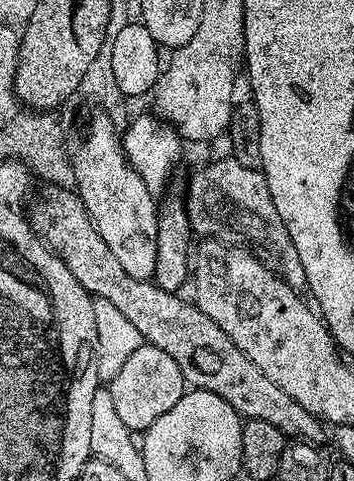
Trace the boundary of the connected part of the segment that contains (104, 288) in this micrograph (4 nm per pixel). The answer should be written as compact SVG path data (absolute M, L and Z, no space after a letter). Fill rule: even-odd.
M51 188L47 194L35 204L35 209L28 213L31 230L57 255L73 272L73 280L85 288L92 299L109 300L133 323L133 328L141 332L144 343L163 349L173 358L180 368L188 387L205 392L213 392L213 396L221 396L225 404L232 406L240 418L246 420L266 420L281 428L288 439L299 439L312 444L322 443L324 423L314 418L289 392L284 392L201 312L194 301L181 298L178 293L170 294L164 288L146 278L134 278L121 268L117 256L101 240L101 232L93 224L93 220L84 208L78 193L65 188Z

